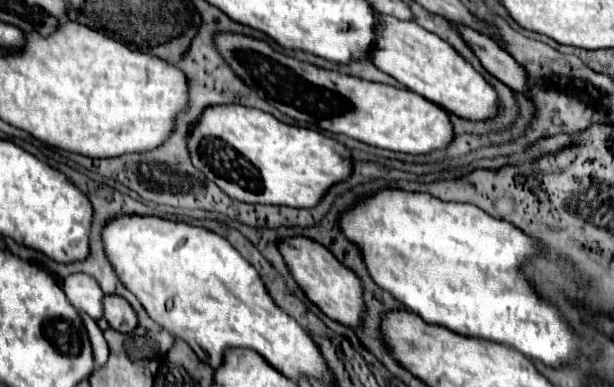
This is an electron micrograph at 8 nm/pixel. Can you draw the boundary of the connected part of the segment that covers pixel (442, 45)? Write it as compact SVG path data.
M387 16L379 18L377 36L379 38L371 52L371 62L409 90L465 120L479 122L499 116L503 102L497 90L451 44L441 40L437 34L427 32L415 22L401 22Z

